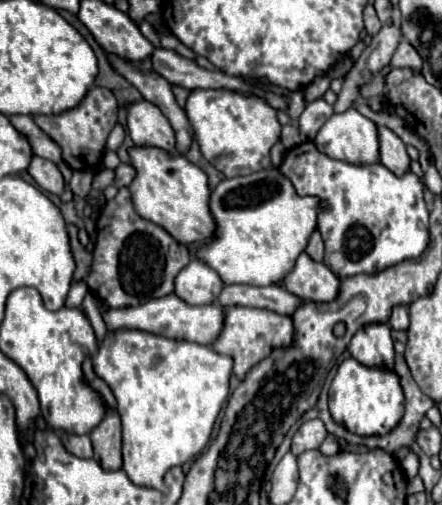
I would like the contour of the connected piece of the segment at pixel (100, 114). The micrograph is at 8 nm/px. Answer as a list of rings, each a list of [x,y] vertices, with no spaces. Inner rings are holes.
[[[91,86],[85,98],[81,100],[81,104],[77,104],[75,108],[65,110],[61,114],[51,114],[51,116],[39,114],[39,116],[33,116],[33,120],[53,142],[61,146],[63,160],[73,170],[97,170],[101,166],[105,140],[117,122],[115,110],[117,110],[117,102],[113,92],[109,88]]]

